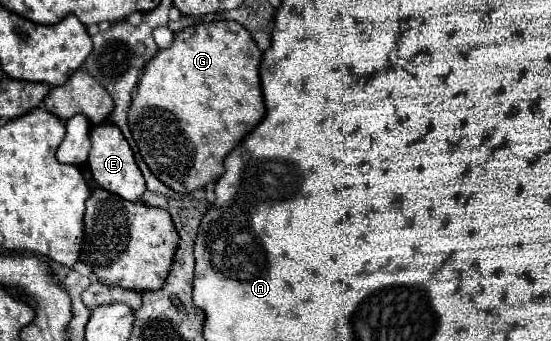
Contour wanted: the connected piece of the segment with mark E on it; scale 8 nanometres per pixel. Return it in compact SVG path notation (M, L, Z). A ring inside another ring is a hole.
M112 123L92 125L90 141L92 141L92 149L90 149L88 165L90 165L92 177L96 179L96 183L102 189L108 189L110 193L120 195L126 201L140 201L142 193L146 191L146 183L144 183L140 167L136 165L136 159L134 159L134 153L130 149L128 141L122 137L122 131L118 127L114 127Z

